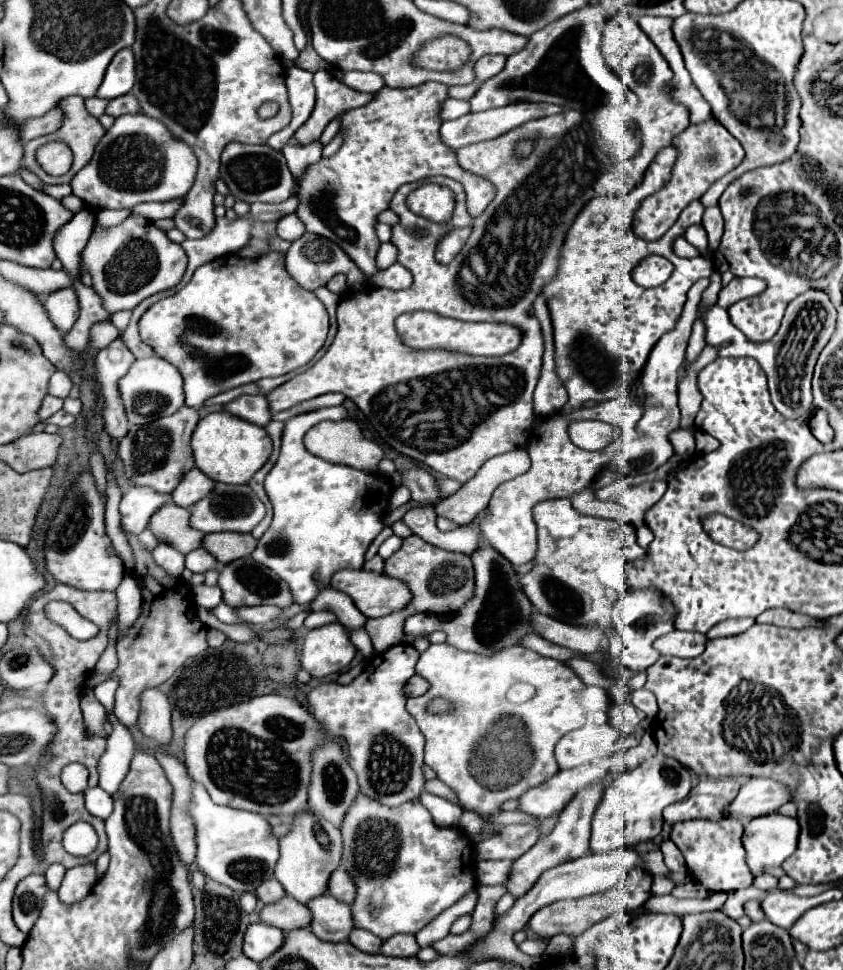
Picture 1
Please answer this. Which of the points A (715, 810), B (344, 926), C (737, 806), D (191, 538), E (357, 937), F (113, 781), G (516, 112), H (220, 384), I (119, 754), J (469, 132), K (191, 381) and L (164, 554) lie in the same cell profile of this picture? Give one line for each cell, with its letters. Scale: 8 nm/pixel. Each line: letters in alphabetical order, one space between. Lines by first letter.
A
B
C
D
E
F I
G J
H K
L

